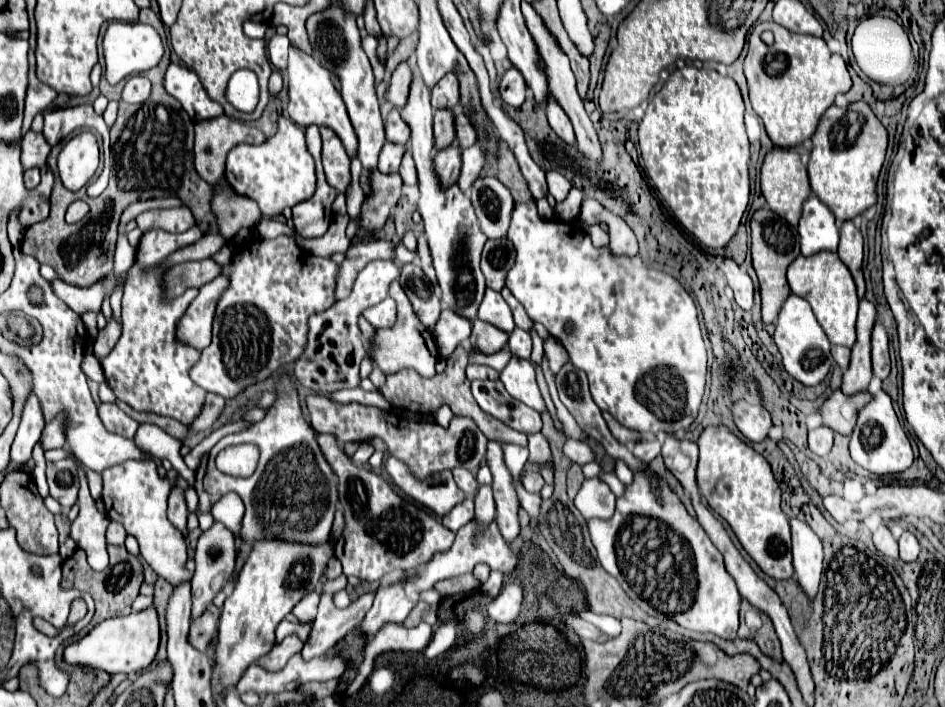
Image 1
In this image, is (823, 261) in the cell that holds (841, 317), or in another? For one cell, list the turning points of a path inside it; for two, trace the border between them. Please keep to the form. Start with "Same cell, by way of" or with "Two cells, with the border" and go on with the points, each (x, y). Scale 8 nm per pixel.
Same cell, by way of (840, 314), (822, 288)

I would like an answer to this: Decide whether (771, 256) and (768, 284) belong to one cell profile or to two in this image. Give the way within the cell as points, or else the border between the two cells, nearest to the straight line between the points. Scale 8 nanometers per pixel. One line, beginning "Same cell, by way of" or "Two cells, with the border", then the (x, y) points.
Same cell, by way of (776, 272)

